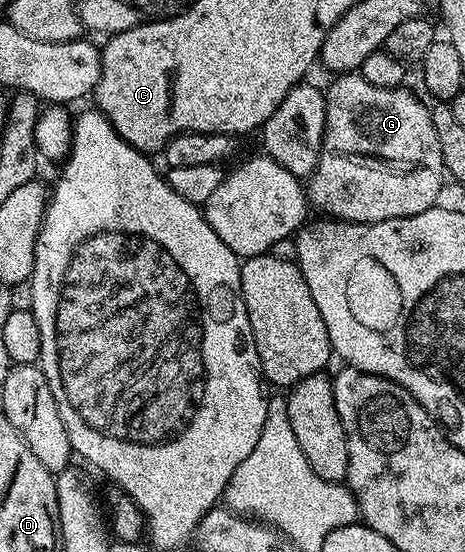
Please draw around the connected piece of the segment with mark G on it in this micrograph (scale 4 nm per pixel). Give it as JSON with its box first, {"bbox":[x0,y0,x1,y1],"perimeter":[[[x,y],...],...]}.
{"bbox":[305,74,445,224],"perimeter":[[[339,74],[334,77],[331,89],[326,89],[327,109],[325,110],[325,134],[323,135],[323,149],[319,152],[319,161],[315,172],[306,181],[305,191],[310,207],[320,208],[322,215],[336,220],[348,220],[350,224],[376,224],[382,220],[392,220],[402,216],[416,216],[429,210],[436,203],[439,191],[443,188],[445,169],[441,158],[441,142],[437,138],[437,130],[433,130],[431,108],[423,105],[411,92],[406,92],[406,87],[386,88],[373,86],[373,82],[365,82],[365,78],[358,74]]]}

